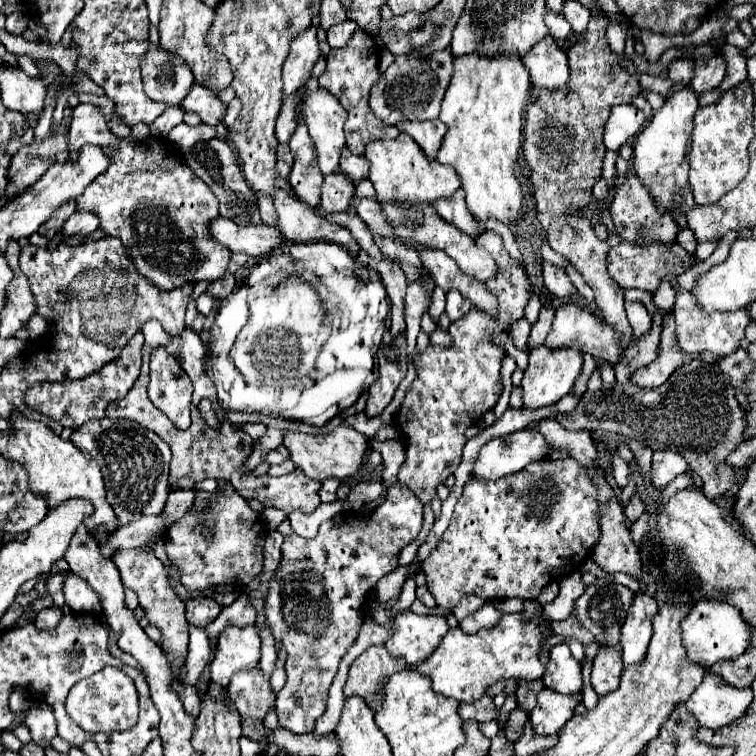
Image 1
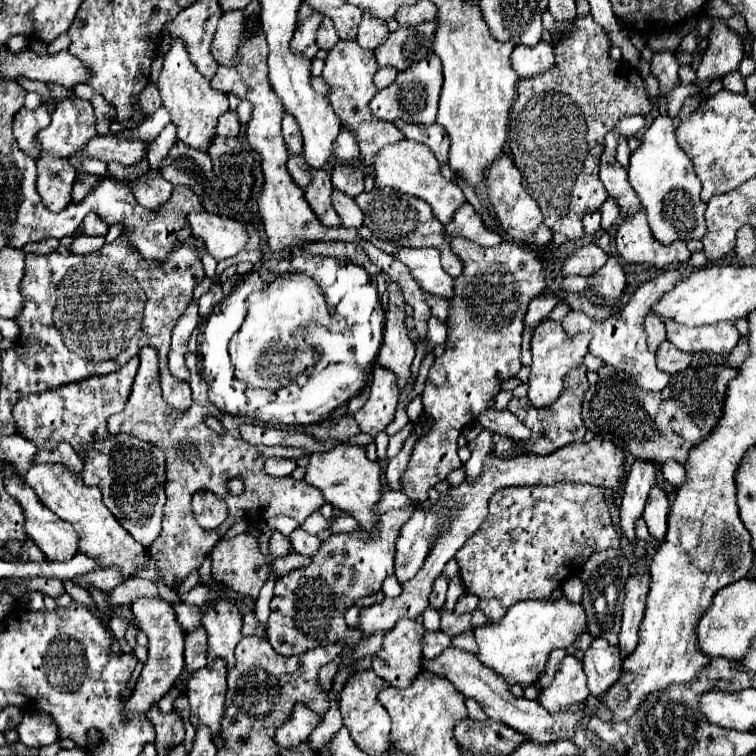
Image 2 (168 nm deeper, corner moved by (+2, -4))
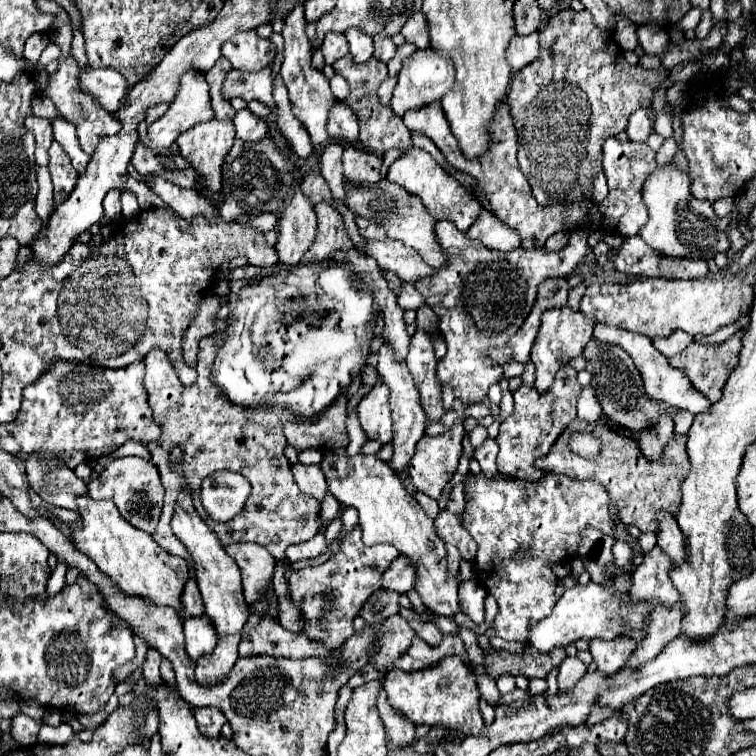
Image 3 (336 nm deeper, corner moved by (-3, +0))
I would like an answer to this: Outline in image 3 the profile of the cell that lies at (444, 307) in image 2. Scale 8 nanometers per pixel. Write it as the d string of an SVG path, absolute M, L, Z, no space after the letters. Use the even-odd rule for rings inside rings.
M402 283L402 293L396 295L396 303L402 309L418 309L424 305L422 297L418 297L418 291L412 287L412 283Z

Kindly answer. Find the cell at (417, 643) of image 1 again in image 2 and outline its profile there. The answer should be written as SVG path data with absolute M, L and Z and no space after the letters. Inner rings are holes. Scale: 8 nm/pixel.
M401 619L385 635L383 649L373 659L373 671L377 671L393 687L409 687L421 671L421 639L425 627L415 619Z

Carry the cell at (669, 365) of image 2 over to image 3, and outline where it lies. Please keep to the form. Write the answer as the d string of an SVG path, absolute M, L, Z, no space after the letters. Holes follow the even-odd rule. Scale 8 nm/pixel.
M744 329L736 331L728 341L724 341L722 345L700 345L700 343L690 343L688 349L684 349L682 353L678 353L678 357L672 357L670 359L670 365L682 369L688 379L692 381L692 385L706 393L706 397L710 399L710 403L716 403L720 397L722 397L722 389L724 389L724 383L728 381L730 373L734 371L734 367L738 365L738 355L740 355L740 349L742 349L742 337L744 337Z

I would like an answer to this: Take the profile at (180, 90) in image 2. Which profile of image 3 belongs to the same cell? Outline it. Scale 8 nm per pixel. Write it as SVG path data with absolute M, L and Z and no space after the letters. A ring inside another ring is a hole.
M218 119L200 123L194 129L188 129L186 133L182 133L176 139L176 143L178 143L182 157L196 171L196 189L200 191L200 195L204 195L214 207L220 207L222 163L224 163L224 157L228 155L230 147L234 145L234 123L232 121L218 121Z

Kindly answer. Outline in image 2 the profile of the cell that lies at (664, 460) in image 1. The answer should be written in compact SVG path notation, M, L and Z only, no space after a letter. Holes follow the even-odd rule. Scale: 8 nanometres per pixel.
M655 485L649 493L649 499L647 499L647 505L645 505L645 511L643 511L643 519L649 527L651 537L657 539L657 543L665 539L667 513L669 513L667 493L663 489L659 489L659 485Z

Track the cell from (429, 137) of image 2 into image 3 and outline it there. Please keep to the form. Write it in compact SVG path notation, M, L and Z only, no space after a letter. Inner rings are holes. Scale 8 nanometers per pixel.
M500 101L496 111L498 113L488 123L490 149L474 159L468 159L462 155L462 151L456 143L456 137L450 131L446 115L442 113L440 103L430 103L420 109L410 109L402 119L410 131L420 131L420 133L428 135L452 167L478 179L478 183L482 185L482 191L492 207L492 213L502 223L506 223L514 231L518 231L518 235L522 237L522 249L532 249L532 247L544 245L550 235L564 231L566 225L574 225L576 231L586 231L588 223L590 223L590 227L596 231L610 229L610 233L622 235L622 237L632 237L642 229L642 225L646 225L648 213L646 213L646 205L642 201L642 185L644 185L646 177L650 175L650 171L654 171L654 167L656 167L656 153L646 143L634 143L634 141L620 143L614 137L610 137L604 143L602 164L604 173L608 175L608 197L604 201L598 203L592 197L588 197L588 199L574 201L572 205L560 203L556 207L540 207L530 191L526 177L522 175L522 171L518 167L518 161L516 161L518 137L516 137L510 105L506 101Z

